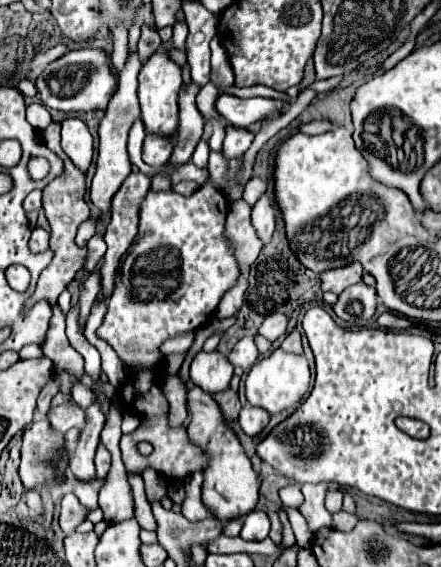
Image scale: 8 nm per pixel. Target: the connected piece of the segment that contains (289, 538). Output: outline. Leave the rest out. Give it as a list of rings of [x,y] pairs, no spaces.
[[[280,509],[278,511],[278,515],[279,515],[280,521],[283,525],[283,539],[279,543],[280,550],[283,551],[284,548],[290,547],[293,544],[295,544],[295,536],[292,531],[291,525],[288,521],[288,517],[286,515],[286,512],[283,509]]]

